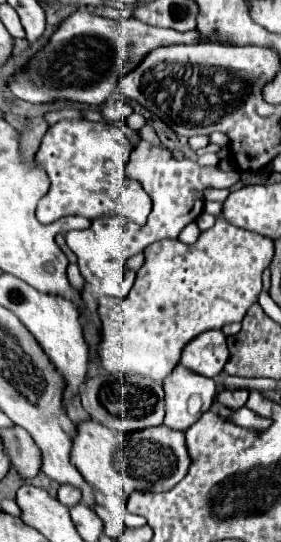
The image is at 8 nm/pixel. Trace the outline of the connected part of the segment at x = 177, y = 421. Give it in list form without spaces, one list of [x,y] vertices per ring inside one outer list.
[[[178,366],[166,380],[164,380],[164,402],[166,402],[166,418],[164,426],[174,430],[186,430],[190,428],[198,416],[188,414],[188,398],[192,394],[200,394],[204,400],[202,412],[206,412],[212,406],[216,384],[212,378],[198,376],[186,366]]]

